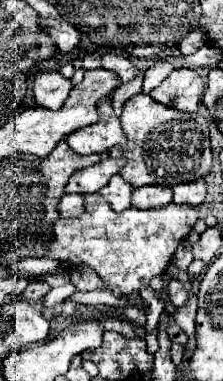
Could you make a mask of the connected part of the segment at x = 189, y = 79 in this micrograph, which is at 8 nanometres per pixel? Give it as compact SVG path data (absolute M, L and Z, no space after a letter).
M189 68L173 70L161 86L157 86L149 96L155 102L161 102L165 106L173 106L181 112L197 112L201 96L203 96L205 84L203 78Z

